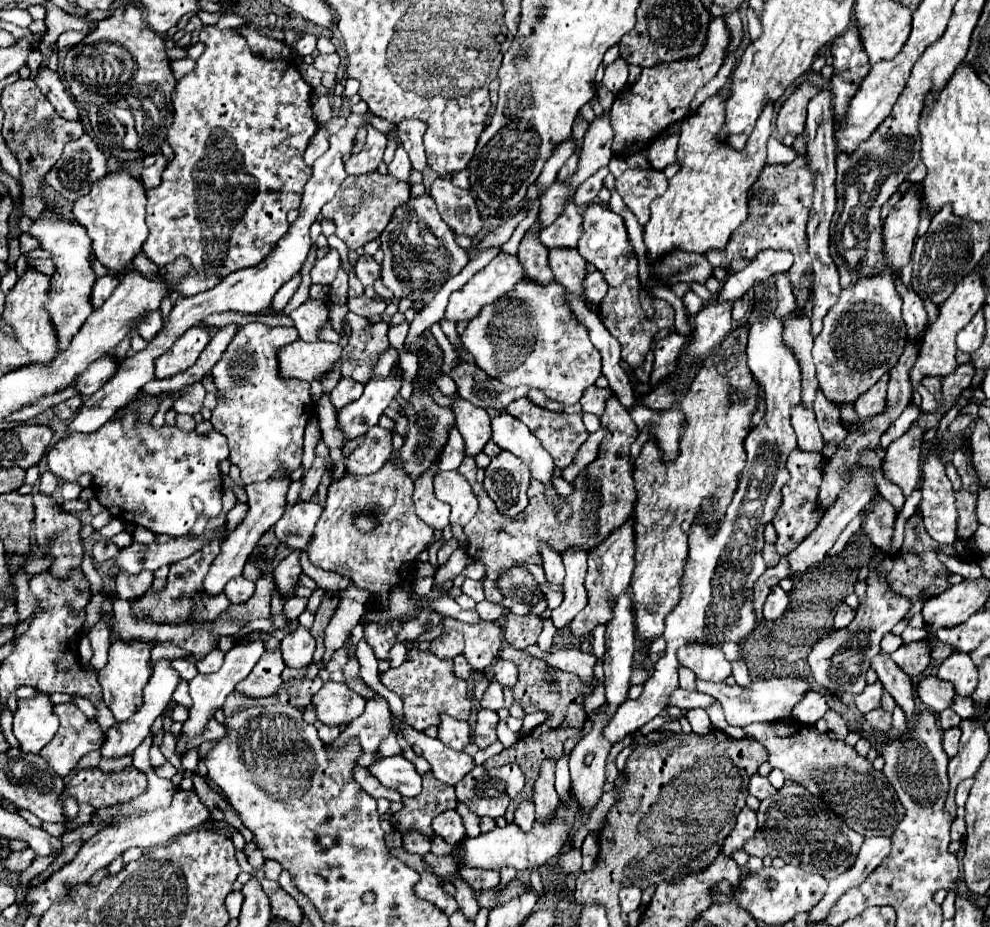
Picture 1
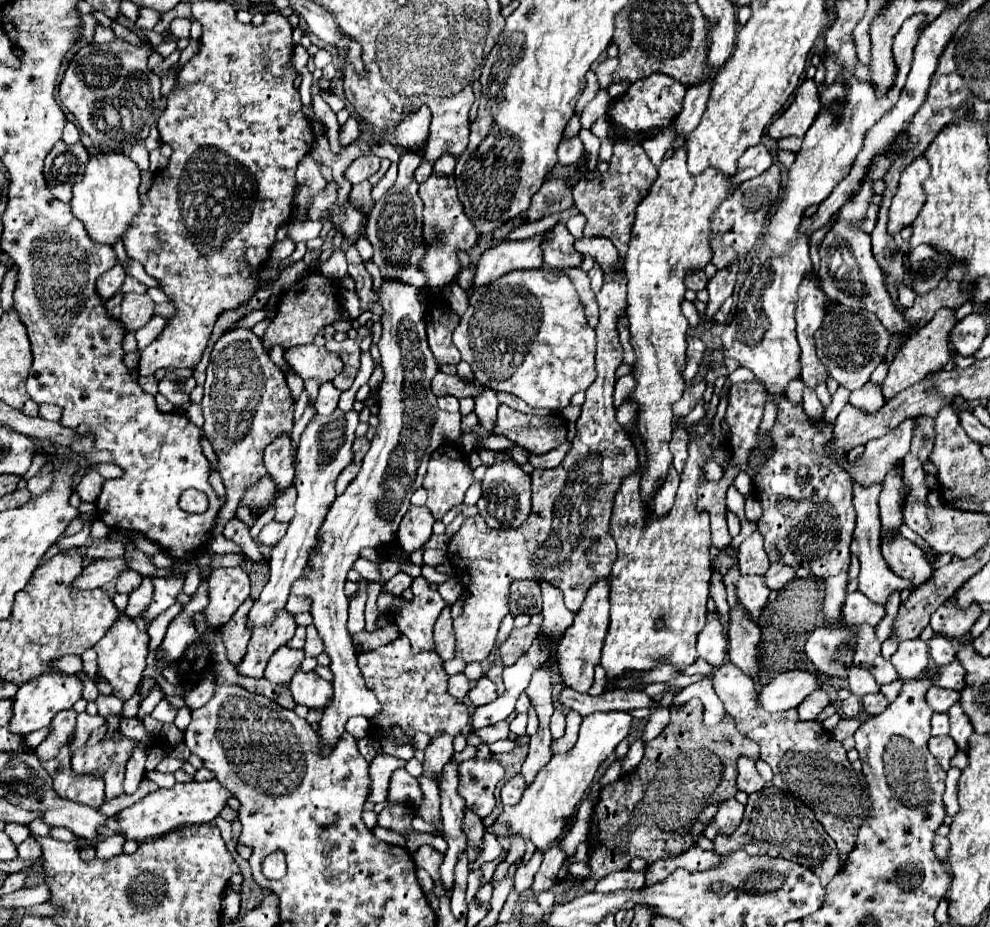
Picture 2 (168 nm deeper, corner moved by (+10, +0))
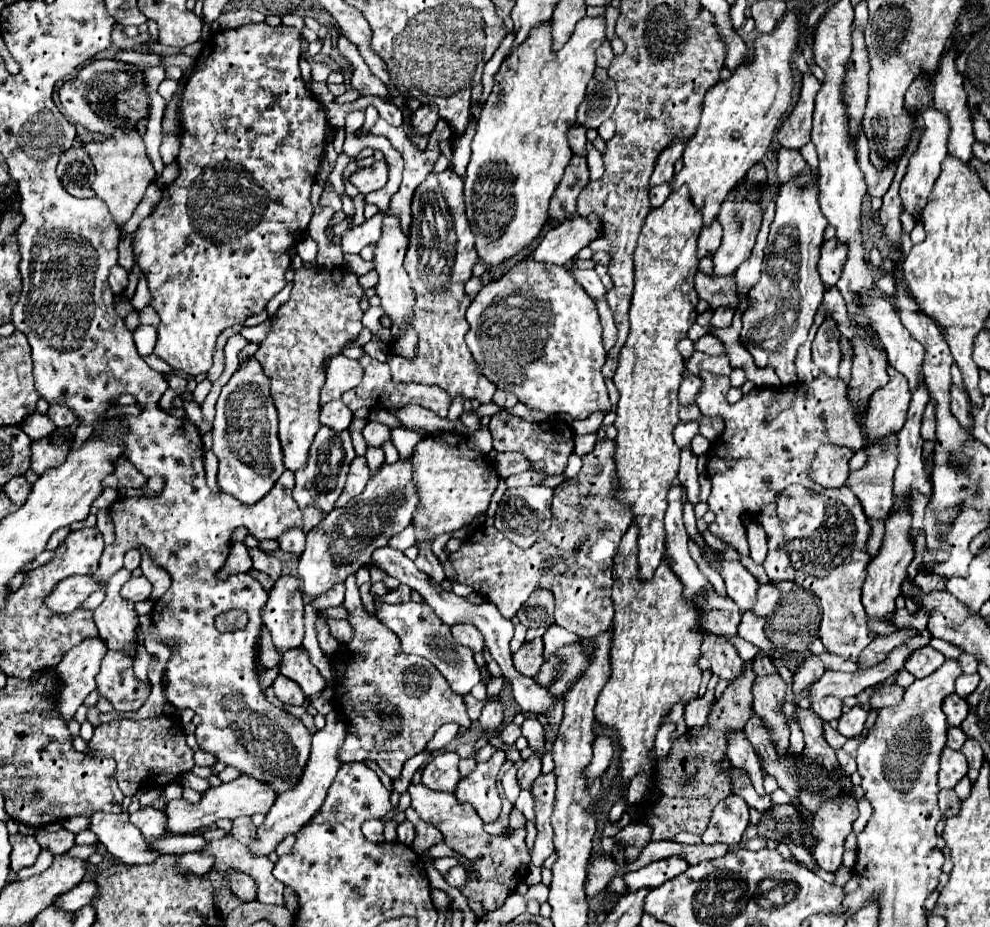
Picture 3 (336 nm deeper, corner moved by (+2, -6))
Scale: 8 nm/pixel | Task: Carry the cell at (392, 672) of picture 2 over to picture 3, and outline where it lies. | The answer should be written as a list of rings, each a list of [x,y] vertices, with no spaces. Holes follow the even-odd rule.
[[[352,573],[346,579],[346,599],[344,599],[344,609],[348,611],[348,623],[352,624],[352,639],[350,643],[340,645],[338,659],[334,665],[336,673],[336,683],[334,683],[334,701],[336,701],[336,711],[340,717],[348,719],[346,723],[346,739],[338,751],[340,763],[352,763],[352,761],[374,761],[390,779],[396,779],[402,771],[402,765],[406,759],[414,757],[416,753],[424,751],[434,733],[438,731],[440,725],[458,721],[462,727],[470,727],[470,719],[466,713],[466,705],[458,693],[450,689],[446,679],[440,675],[440,671],[430,665],[430,661],[420,659],[416,655],[408,655],[400,649],[398,637],[390,633],[372,613],[366,611],[360,599],[360,591],[356,585],[356,575]],[[376,703],[384,703],[392,709],[390,715],[380,715],[374,707]]]

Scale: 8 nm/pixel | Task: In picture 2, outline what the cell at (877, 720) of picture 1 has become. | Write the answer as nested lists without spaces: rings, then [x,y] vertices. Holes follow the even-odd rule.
[[[878,693],[878,695],[866,695],[862,697],[862,707],[868,715],[880,715],[886,709],[886,699]]]

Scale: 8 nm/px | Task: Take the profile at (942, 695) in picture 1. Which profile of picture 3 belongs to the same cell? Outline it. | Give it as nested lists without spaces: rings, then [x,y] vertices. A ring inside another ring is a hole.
[[[956,693],[950,695],[950,697],[946,697],[942,709],[944,709],[946,717],[948,717],[948,725],[952,725],[952,727],[960,727],[960,723],[968,715],[968,703],[962,697],[958,697]]]

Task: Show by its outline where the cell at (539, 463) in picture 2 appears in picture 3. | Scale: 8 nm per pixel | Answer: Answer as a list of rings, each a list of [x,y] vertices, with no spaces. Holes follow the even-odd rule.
[[[498,453],[496,455],[496,469],[502,479],[508,479],[514,473],[528,471],[528,465],[520,453]]]

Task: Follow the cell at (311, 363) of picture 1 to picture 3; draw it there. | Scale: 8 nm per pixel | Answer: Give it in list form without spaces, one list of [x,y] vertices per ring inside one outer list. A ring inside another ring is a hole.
[[[336,355],[326,363],[326,385],[322,389],[320,403],[340,399],[342,393],[354,389],[358,381],[362,381],[364,369],[356,359],[348,359],[344,355]]]

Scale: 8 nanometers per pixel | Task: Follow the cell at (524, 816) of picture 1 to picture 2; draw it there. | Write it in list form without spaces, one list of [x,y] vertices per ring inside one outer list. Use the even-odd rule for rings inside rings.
[[[520,775],[512,777],[504,787],[502,787],[502,805],[510,807],[510,805],[518,805],[522,799],[522,793],[526,789],[526,783]]]

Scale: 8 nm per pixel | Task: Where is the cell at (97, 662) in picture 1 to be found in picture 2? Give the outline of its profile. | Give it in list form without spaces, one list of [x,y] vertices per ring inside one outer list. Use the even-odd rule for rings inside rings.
[[[78,671],[76,673],[80,679],[82,679],[82,685],[84,685],[84,699],[86,701],[94,701],[98,697],[98,687],[96,687],[96,681],[92,677],[88,677],[86,671]]]

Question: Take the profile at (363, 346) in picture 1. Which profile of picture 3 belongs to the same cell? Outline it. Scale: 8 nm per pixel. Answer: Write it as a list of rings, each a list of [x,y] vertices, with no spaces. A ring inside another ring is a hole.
[[[364,355],[360,359],[362,367],[364,367],[364,379],[358,387],[354,387],[352,391],[346,391],[342,395],[344,405],[350,411],[358,411],[362,407],[370,409],[370,411],[378,411],[378,409],[386,409],[386,411],[394,411],[400,409],[404,405],[420,405],[432,413],[436,413],[438,417],[446,417],[452,399],[446,397],[446,393],[442,393],[442,389],[434,389],[434,387],[424,387],[424,385],[394,385],[394,381],[390,381],[390,369],[386,363],[380,363],[368,355]]]

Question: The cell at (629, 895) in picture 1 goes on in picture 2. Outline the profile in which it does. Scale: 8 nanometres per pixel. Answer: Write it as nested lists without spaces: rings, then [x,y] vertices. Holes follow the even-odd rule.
[[[630,869],[610,873],[596,883],[596,891],[600,891],[600,893],[610,893],[610,891],[620,891],[620,889],[638,891],[642,887],[644,887],[644,873],[634,873]]]

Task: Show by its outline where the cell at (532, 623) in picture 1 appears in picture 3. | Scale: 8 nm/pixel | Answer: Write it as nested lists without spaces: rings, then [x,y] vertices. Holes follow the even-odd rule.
[[[534,639],[530,643],[524,643],[514,655],[514,667],[516,671],[520,671],[522,675],[528,675],[528,677],[536,677],[544,657],[542,657],[542,651],[544,651],[544,645],[542,645],[542,639]]]

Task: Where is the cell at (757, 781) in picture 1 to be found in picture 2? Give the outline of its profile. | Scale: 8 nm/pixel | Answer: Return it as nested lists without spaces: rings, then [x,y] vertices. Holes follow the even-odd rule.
[[[748,757],[744,759],[738,759],[738,789],[744,791],[744,793],[756,793],[764,787],[764,779],[758,775],[756,763]]]

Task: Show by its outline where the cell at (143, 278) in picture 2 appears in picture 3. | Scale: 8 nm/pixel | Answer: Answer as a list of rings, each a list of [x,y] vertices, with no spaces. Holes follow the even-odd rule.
[[[134,233],[122,235],[122,237],[120,237],[120,243],[118,243],[118,263],[120,263],[126,271],[132,271],[132,267],[134,267],[132,237],[134,237]]]

